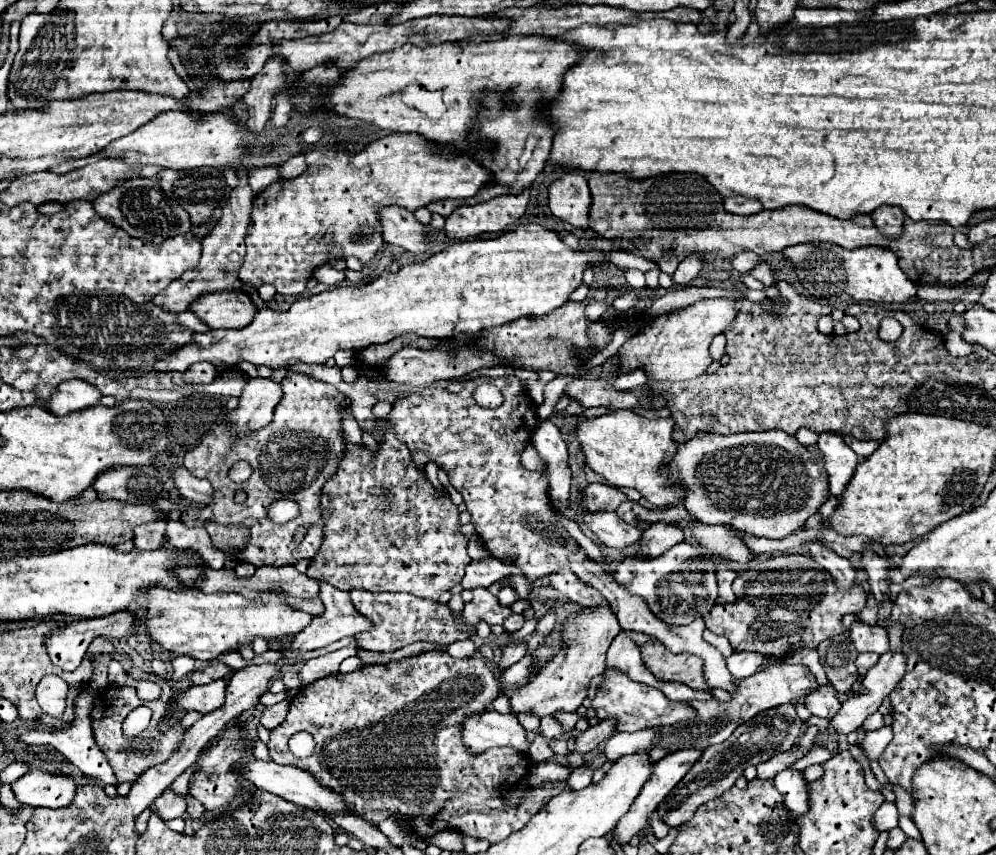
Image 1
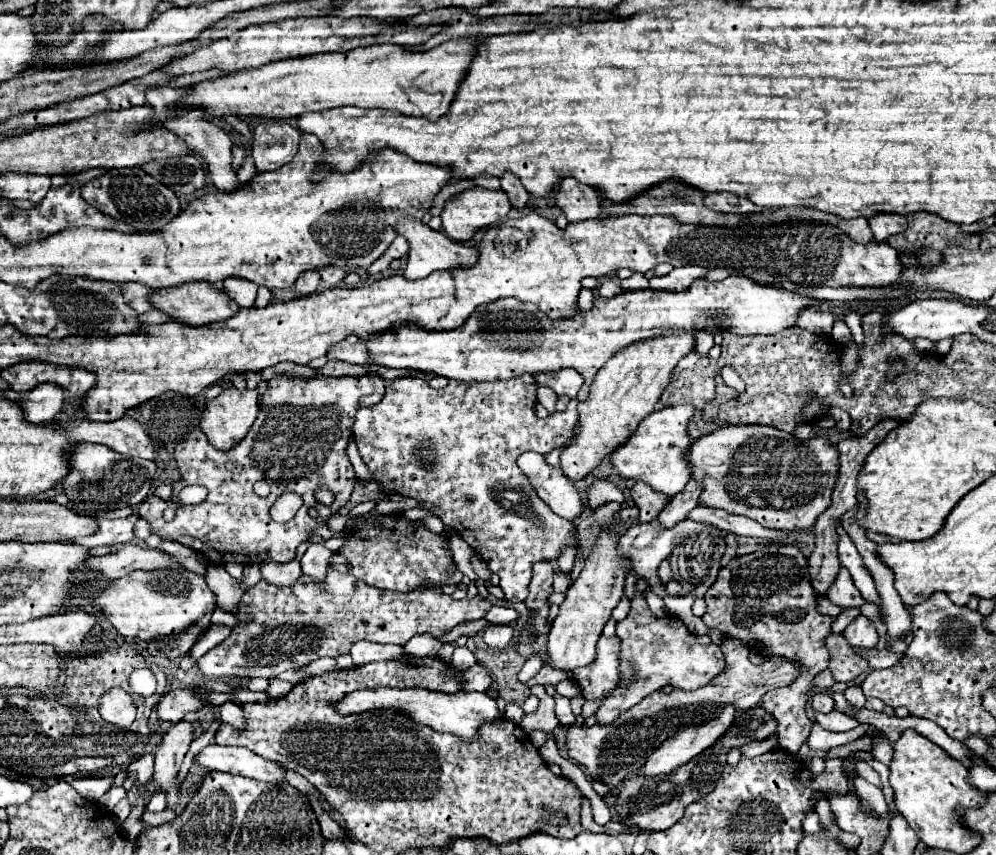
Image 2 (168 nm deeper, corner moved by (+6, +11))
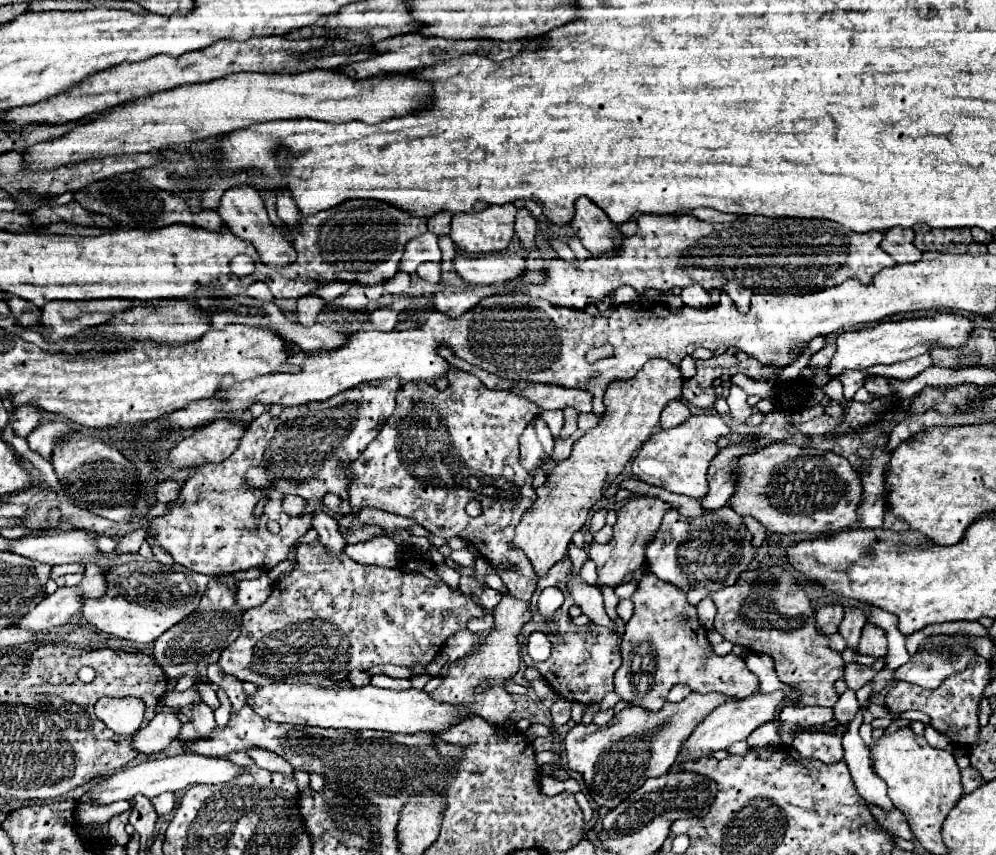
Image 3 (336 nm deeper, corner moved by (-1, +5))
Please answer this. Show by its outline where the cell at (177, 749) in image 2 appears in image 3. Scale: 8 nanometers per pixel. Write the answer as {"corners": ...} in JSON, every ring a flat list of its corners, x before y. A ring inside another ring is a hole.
{"corners":[[204,702,194,706,192,726,194,728,186,728,186,730,182,730,182,736,178,736,178,740,182,744,190,744,192,740,204,740,204,736,210,736,214,732,214,728,216,728,214,710,210,706,206,706]]}

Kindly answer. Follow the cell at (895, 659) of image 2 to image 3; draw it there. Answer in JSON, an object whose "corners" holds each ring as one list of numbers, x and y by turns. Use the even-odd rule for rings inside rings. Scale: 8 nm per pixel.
{"corners":[[932,642,932,652,914,654,904,666,894,670,894,678,922,688,938,688,944,678,964,670,974,656,976,652,972,646,942,644,942,648,938,648,936,642]]}

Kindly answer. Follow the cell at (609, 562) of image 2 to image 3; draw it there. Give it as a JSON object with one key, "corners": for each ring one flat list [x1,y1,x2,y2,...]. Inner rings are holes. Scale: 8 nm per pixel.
{"corners":[[640,496,640,498,632,498,628,500,620,510,618,510,618,522,614,524,614,536,608,544,598,544,598,542,590,542,588,544,588,556,590,560,596,562,598,568,598,588,602,590,604,586,620,586,624,582,624,578,628,574,634,574,634,570,638,570,644,562,644,544,654,536,654,532,658,530,664,512,670,510,670,504,664,504,658,498,650,498,650,496]]}

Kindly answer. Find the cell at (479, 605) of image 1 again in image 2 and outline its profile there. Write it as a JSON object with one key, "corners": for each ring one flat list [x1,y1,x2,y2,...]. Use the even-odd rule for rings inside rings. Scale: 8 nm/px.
{"corners":[[333,554,323,580,301,574,293,586,275,586,267,580,259,580,253,588,247,588,235,612,237,624,247,624,247,636,233,630,229,638,201,656,197,666,211,678,237,676,271,680,285,670,303,668,317,658,349,654,351,646,359,640,403,646,417,634,439,638,461,622,483,618,489,604,491,602,481,596,453,600,443,594,441,586,419,586,419,590,411,592,379,590,357,580,347,568,345,558]]}

